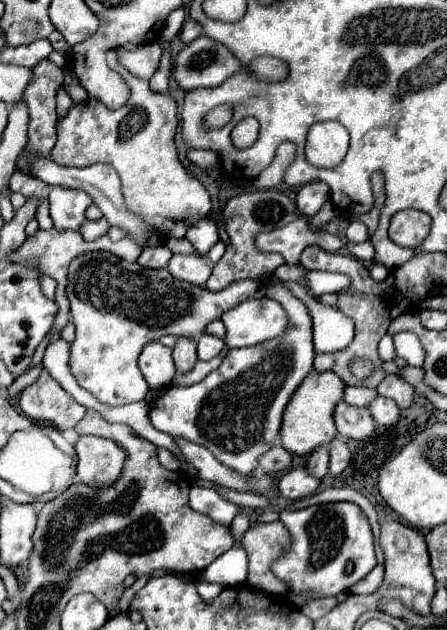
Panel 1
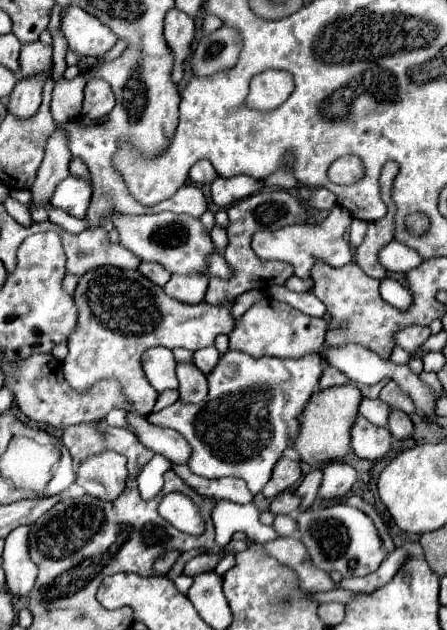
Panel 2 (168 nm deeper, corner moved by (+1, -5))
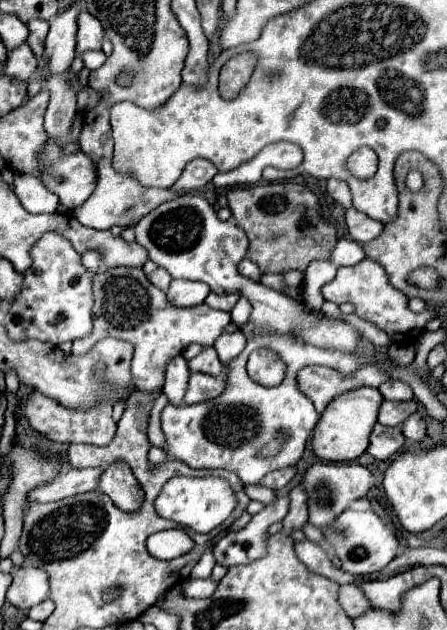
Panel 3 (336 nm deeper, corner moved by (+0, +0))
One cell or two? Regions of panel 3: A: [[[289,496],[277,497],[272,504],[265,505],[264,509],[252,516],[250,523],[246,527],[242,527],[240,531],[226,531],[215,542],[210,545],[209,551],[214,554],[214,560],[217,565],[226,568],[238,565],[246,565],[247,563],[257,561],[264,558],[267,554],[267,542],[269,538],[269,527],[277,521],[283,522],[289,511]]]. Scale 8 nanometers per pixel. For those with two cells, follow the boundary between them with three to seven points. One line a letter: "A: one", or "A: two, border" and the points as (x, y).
A: one

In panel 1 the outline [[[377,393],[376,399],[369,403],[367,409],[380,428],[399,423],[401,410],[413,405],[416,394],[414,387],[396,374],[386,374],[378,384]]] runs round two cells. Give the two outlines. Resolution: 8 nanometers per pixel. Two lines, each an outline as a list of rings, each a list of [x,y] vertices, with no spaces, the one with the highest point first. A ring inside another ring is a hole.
[[[386,374],[386,377],[379,382],[377,388],[378,395],[394,400],[400,410],[413,405],[413,397],[416,394],[414,387],[396,374]]]
[[[377,395],[376,399],[369,403],[367,409],[369,409],[372,418],[375,419],[377,426],[380,428],[395,426],[399,423],[401,410],[394,400]]]

